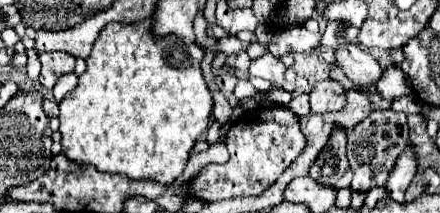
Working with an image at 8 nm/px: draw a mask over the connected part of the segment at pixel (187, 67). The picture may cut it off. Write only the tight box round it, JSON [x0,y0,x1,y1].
[59,19,213,185]

